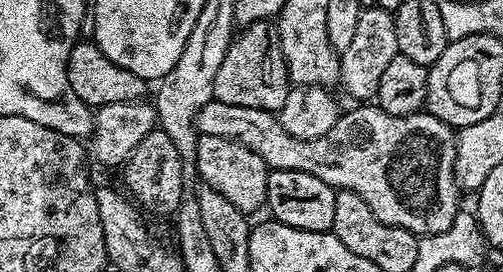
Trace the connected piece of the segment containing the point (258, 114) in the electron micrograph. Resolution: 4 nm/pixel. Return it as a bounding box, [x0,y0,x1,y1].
[196,100,462,235]

